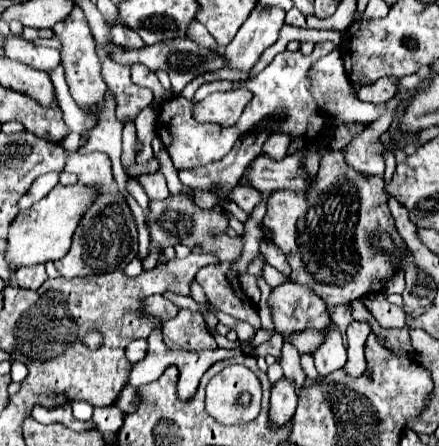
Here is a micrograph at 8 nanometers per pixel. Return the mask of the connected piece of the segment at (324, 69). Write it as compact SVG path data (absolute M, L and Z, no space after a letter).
M338 51L328 53L326 57L322 57L316 67L312 69L312 79L316 81L314 85L314 95L316 99L328 109L328 113L332 115L334 123L346 123L346 121L362 121L362 123L372 123L378 119L380 115L380 107L374 103L364 103L360 99L356 99L350 93L350 87L346 85L346 71L342 65L342 55Z

